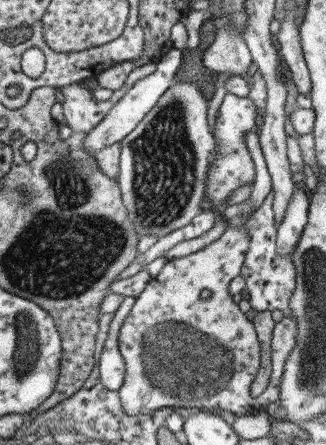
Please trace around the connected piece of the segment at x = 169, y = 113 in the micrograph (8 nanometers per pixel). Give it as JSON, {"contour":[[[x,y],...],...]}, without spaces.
{"contour":[[[174,83],[169,87],[146,117],[120,141],[118,186],[122,192],[122,202],[128,210],[128,218],[136,227],[140,237],[162,237],[185,227],[203,209],[200,204],[204,198],[204,183],[208,165],[216,150],[216,138],[208,125],[208,104],[196,83]]]}

